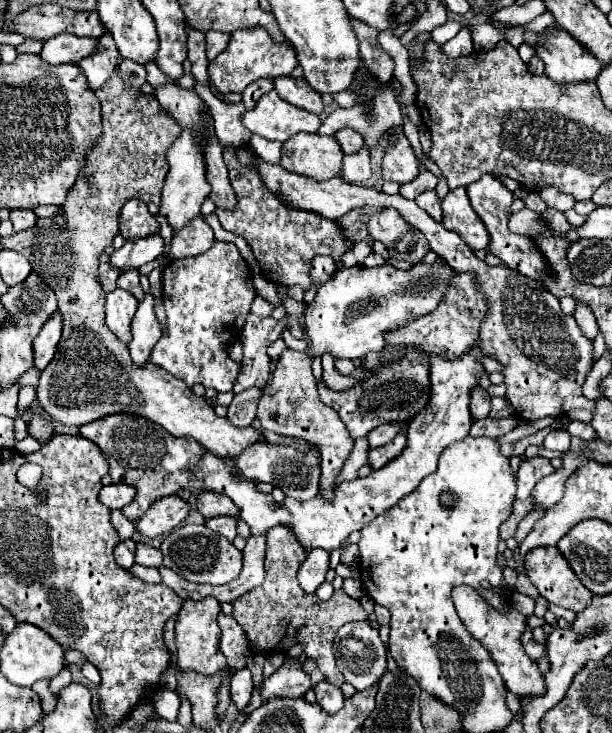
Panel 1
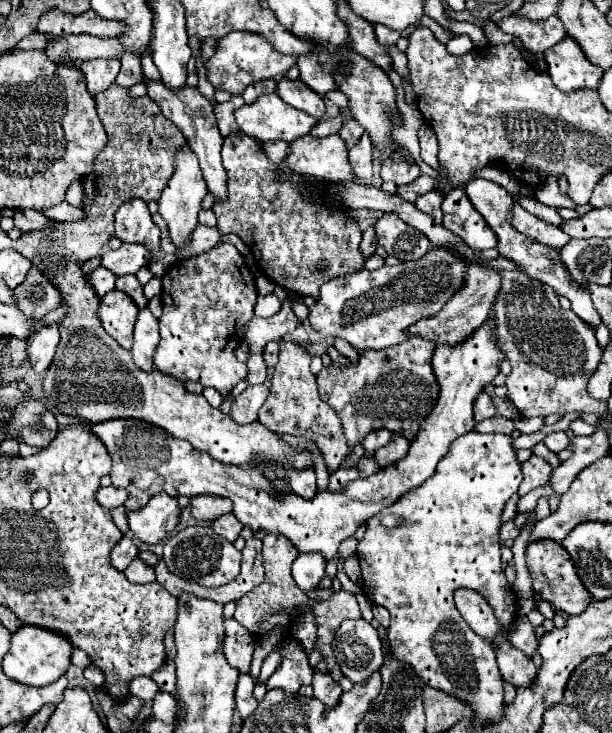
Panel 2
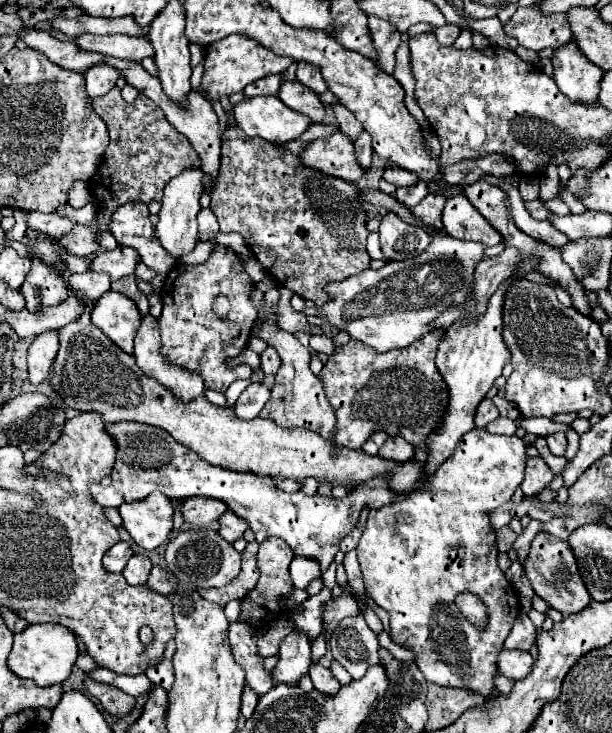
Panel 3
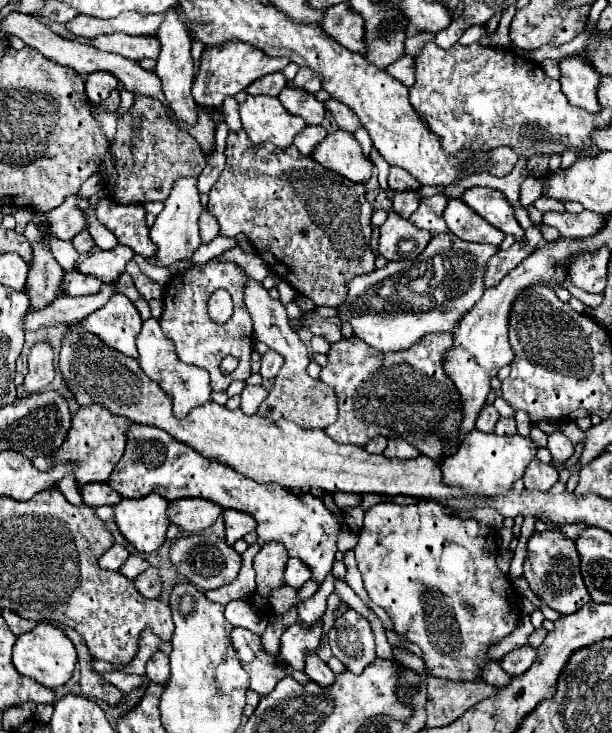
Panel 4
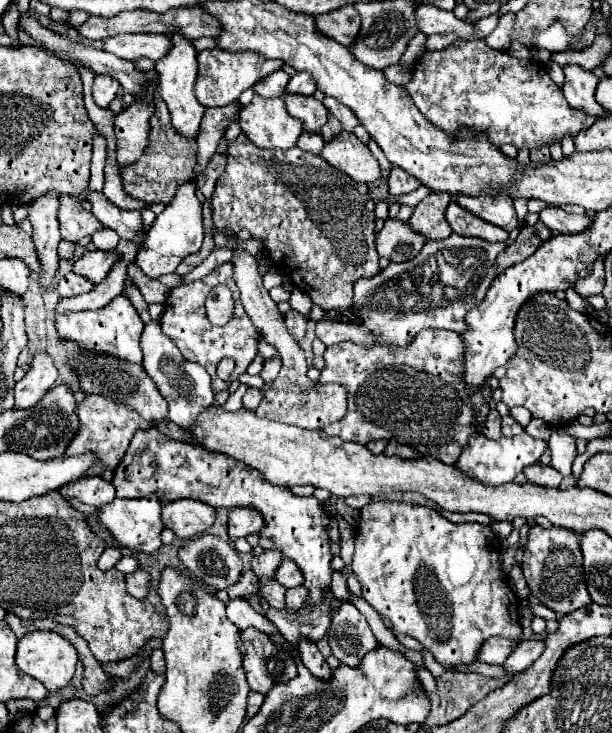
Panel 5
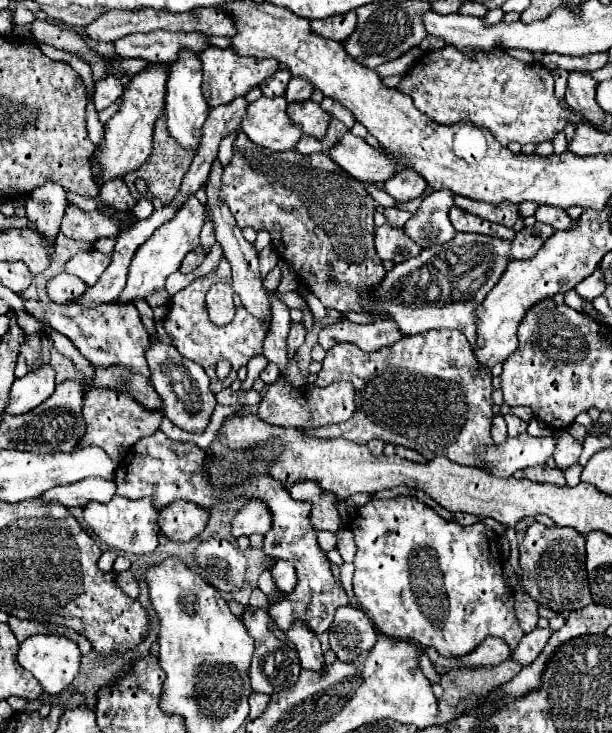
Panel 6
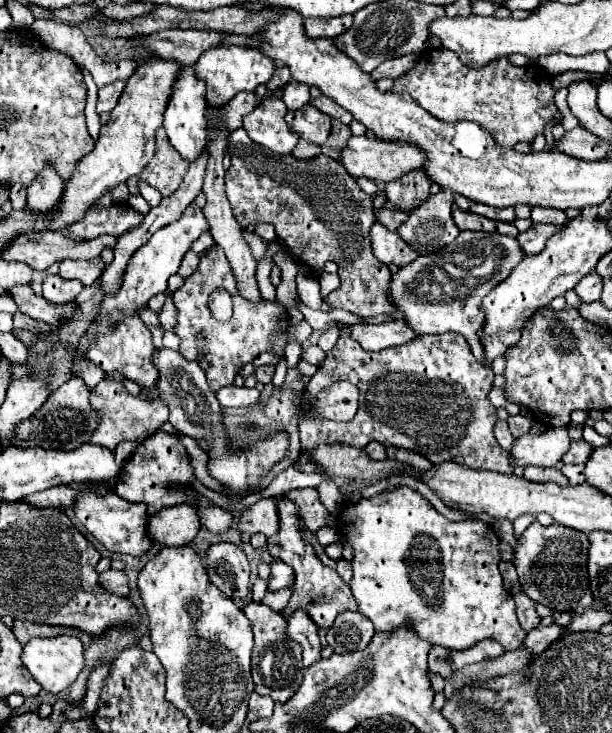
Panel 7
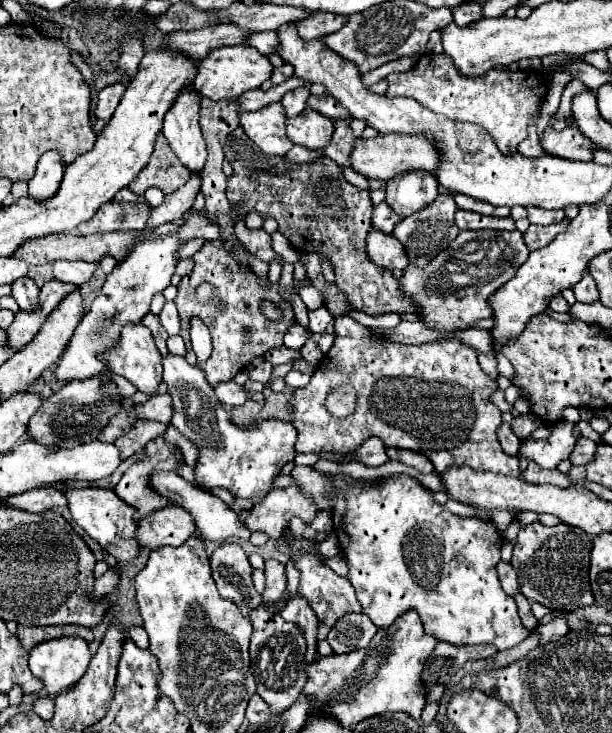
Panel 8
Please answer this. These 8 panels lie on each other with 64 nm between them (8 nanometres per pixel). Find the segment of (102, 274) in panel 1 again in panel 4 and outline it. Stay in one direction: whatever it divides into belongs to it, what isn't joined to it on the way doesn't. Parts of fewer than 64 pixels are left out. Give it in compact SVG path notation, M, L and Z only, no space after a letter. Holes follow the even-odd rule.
M76 270L64 274L64 294L66 296L84 296L84 294L96 294L102 286L102 280L94 276L80 274Z

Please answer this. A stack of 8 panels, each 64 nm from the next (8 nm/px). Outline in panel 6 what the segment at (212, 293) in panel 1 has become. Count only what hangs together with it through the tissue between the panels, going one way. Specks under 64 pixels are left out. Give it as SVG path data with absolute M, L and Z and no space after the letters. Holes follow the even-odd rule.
M226 258L220 260L218 268L212 270L210 274L206 276L200 276L196 278L192 284L188 284L184 290L180 290L174 298L172 298L172 308L168 310L168 316L164 318L164 326L166 326L166 332L172 336L172 342L174 346L178 348L178 352L188 358L188 360L194 360L198 362L206 374L210 376L210 390L216 394L224 388L230 388L230 384L236 380L236 374L238 374L238 368L240 366L246 366L248 360L256 354L262 354L262 346L264 346L264 338L268 336L270 332L270 326L268 322L264 320L256 320L254 316L250 316L250 312L246 312L246 308L240 304L240 298L237 294L234 294L233 300L236 306L236 316L230 324L226 326L216 326L210 322L208 318L208 310L206 310L206 302L204 302L204 296L206 292L210 290L212 284L216 282L226 282L230 284L230 264ZM220 360L228 360L232 364L232 370L230 374L220 380L216 376L216 364Z

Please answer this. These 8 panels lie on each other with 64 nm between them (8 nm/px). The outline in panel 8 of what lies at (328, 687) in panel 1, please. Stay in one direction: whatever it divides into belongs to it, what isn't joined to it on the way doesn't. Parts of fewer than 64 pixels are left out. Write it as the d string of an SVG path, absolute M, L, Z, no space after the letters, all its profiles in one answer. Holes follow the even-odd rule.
M294 592L288 596L288 602L280 612L280 616L288 622L296 622L304 630L304 636L308 642L306 660L312 662L316 656L316 630L318 630L318 620L316 620L316 614L312 612L312 606L306 600L302 600L298 592Z

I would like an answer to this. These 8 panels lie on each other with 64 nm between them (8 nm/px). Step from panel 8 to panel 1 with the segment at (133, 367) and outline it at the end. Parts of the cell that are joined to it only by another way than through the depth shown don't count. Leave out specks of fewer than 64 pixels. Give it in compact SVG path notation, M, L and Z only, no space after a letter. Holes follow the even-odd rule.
M116 288L106 296L106 326L124 344L128 344L128 340L132 338L130 324L134 314L136 314L136 298L130 292Z

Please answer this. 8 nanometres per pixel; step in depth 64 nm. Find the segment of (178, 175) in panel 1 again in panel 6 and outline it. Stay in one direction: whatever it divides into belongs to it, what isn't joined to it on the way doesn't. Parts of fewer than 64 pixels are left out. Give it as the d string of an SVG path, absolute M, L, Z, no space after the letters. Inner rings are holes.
M190 196L184 202L184 206L178 210L176 218L172 218L166 224L162 224L146 240L146 244L142 248L138 248L138 252L134 254L134 262L130 264L130 270L128 270L128 284L122 290L122 294L118 296L118 300L114 300L114 302L116 304L130 304L136 298L146 298L148 294L164 290L166 278L180 268L180 262L184 260L184 256L188 252L198 248L198 238L200 238L200 230L202 230L204 222L206 222L204 206L194 196Z

